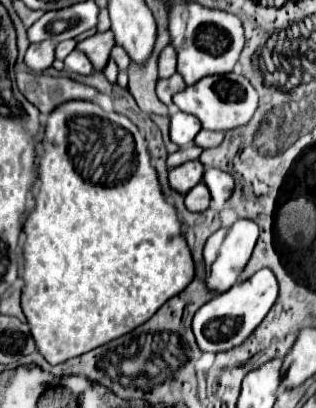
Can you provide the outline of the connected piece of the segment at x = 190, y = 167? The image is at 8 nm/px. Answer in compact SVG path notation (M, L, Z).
M196 159L196 161L188 161L176 169L170 169L168 173L168 183L174 191L178 191L180 195L186 195L202 177L202 163Z

